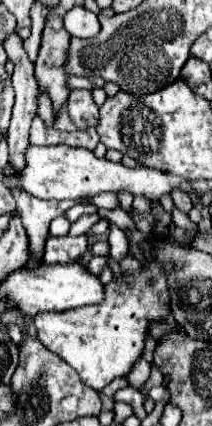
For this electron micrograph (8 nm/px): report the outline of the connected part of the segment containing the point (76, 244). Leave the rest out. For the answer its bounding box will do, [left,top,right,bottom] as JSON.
[44,236,88,263]

